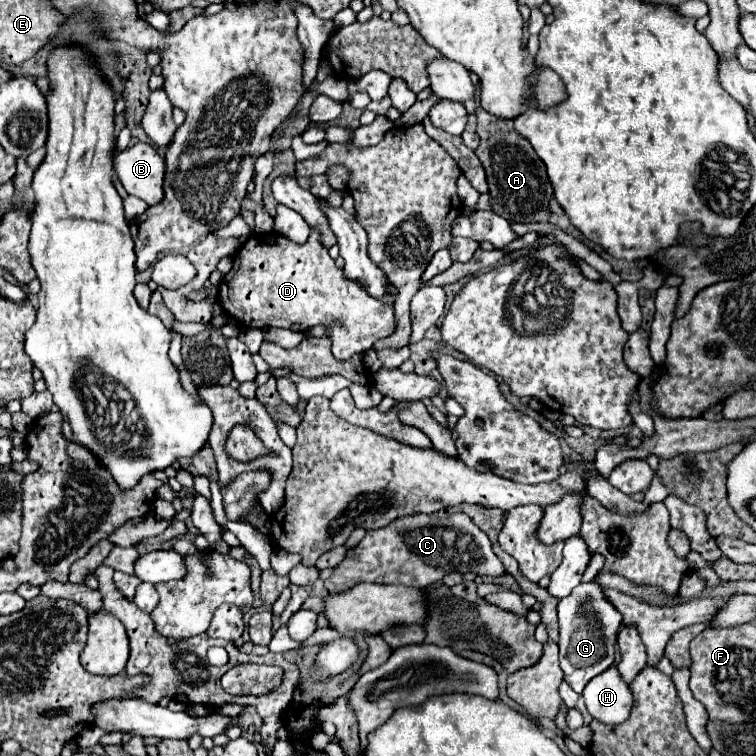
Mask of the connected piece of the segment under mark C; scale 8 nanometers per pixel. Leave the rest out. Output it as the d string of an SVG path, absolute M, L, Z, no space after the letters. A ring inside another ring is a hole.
M410 514L396 518L384 528L368 530L360 544L346 552L346 558L334 568L334 574L324 584L328 592L342 592L360 582L426 588L440 582L450 572L502 576L504 566L492 552L488 536L470 520L470 516L450 514L440 518L430 514Z

